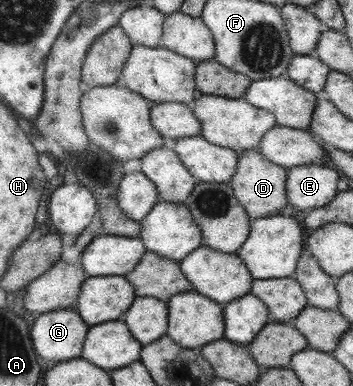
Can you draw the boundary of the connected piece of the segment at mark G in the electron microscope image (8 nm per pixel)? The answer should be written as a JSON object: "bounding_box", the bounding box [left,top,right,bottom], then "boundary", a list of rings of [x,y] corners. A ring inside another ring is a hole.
{"bounding_box":[30,307,89,365],"boundary":[[[73,307],[61,308],[39,314],[30,328],[30,338],[38,356],[51,365],[79,357],[87,329],[89,325]]]}

